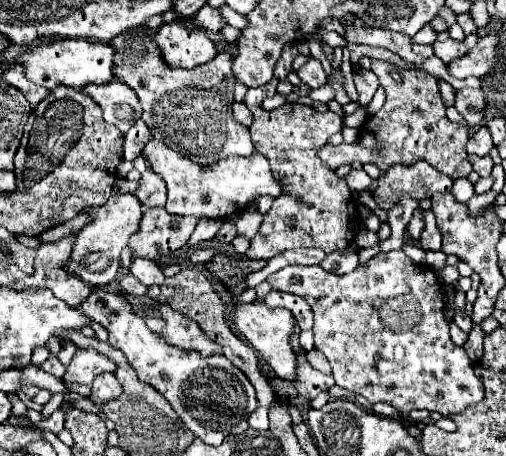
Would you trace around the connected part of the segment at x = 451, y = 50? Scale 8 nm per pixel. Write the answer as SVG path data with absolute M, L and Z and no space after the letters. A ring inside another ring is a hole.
M448 38L444 42L434 42L434 54L442 60L442 62L452 62L454 58L460 58L466 54L466 44L462 40L454 40L454 38Z

